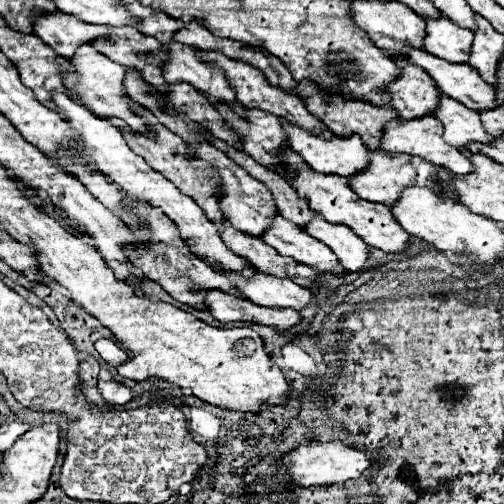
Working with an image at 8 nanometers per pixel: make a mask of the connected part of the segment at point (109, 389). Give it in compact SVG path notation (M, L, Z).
M98 380L98 390L104 400L112 406L124 406L132 398L132 388L120 384L118 380Z

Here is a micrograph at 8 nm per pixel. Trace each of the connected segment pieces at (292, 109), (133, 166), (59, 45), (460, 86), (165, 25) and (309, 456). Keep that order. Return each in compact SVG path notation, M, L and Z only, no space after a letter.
M198 52L198 54L200 54L206 62L214 62L214 64L218 64L218 66L226 72L230 84L232 84L234 90L236 90L238 102L240 102L244 108L248 108L248 110L250 110L250 108L258 108L258 110L270 112L270 114L274 114L274 116L286 116L286 120L290 120L290 124L298 124L300 128L306 128L308 132L326 132L326 124L322 124L322 120L318 120L316 116L312 116L312 114L306 110L304 102L298 100L298 96L292 96L292 94L286 96L286 92L282 92L280 88L270 86L258 68L254 68L254 66L250 66L250 64L244 64L244 62L230 60L230 58L226 58L226 56L218 54L218 52Z
M54 94L54 104L66 112L68 116L68 124L80 132L80 140L86 148L86 156L90 160L94 160L96 168L110 176L112 182L116 182L132 200L138 200L138 202L144 202L148 206L154 206L154 208L162 208L162 212L178 226L178 236L184 244L188 244L190 252L198 258L202 258L208 266L218 266L220 270L224 272L240 272L244 278L246 276L254 276L254 268L242 260L242 256L234 254L220 238L218 234L218 228L206 220L206 214L198 208L198 204L194 204L194 200L190 200L188 196L182 196L178 192L178 188L174 188L174 184L170 184L170 180L166 180L160 172L154 172L144 160L142 156L134 154L124 136L104 118L98 118L94 116L88 108L76 104L74 100L70 100L66 94Z
M52 12L40 16L34 22L34 34L40 36L48 46L56 50L62 58L70 60L78 44L92 44L98 38L108 38L110 32L106 26L94 26L78 20L76 16L64 12Z
M424 50L410 52L408 60L426 70L446 96L458 100L466 108L474 112L496 108L494 86L486 84L468 64L450 64Z
M138 2L130 4L128 8L130 8L134 14L138 14L138 16L142 18L142 22L136 24L136 28L138 28L142 34L146 34L146 36L156 38L160 44L166 44L166 46L168 46L168 44L172 42L174 32L186 28L184 22L180 22L180 20L168 16L168 14L162 12L162 10L144 8L144 6L138 4Z
M312 442L308 446L298 446L294 452L290 452L284 458L284 464L296 484L328 486L328 484L344 484L346 480L358 478L370 466L370 458L364 452L346 446L342 442Z

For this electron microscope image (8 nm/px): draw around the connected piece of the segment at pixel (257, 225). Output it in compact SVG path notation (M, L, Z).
M200 142L198 148L192 148L192 154L202 158L202 160L208 160L222 176L222 188L224 188L224 194L222 194L222 200L220 200L220 206L222 206L222 212L226 216L226 220L230 220L230 224L238 230L238 232L248 232L248 236L256 236L256 238L262 238L262 232L266 226L270 226L270 220L278 214L278 208L274 208L274 198L272 198L272 192L258 180L254 180L242 166L234 164L224 152L220 152L218 148L210 146L208 142Z

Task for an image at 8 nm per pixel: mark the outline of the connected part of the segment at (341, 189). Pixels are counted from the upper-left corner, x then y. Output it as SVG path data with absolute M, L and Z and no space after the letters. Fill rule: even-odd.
M282 150L282 160L286 162L286 178L296 188L296 192L310 202L310 208L318 212L326 222L330 224L344 224L348 226L356 236L360 236L368 246L378 248L382 252L398 254L404 252L410 246L410 236L404 232L404 228L394 220L394 214L384 204L374 204L368 200L362 200L354 194L354 190L348 186L348 180L334 174L320 174L314 172L300 154L292 150Z

